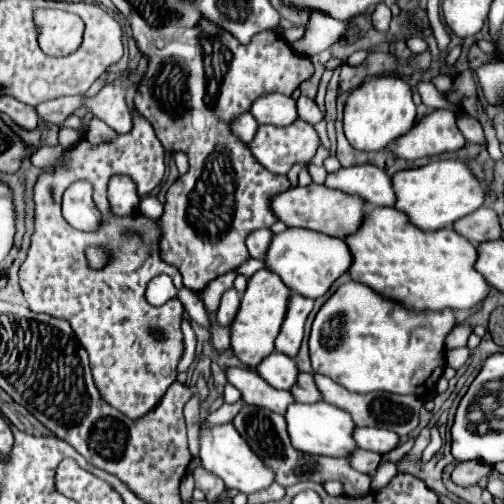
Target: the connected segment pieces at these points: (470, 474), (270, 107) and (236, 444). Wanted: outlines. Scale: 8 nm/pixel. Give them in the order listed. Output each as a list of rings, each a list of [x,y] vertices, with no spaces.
[[[466,461],[466,463],[458,463],[452,471],[452,481],[456,485],[476,485],[482,477],[488,475],[492,467],[480,463],[480,461]]]
[[[268,93],[254,101],[250,113],[260,125],[276,125],[286,127],[298,119],[296,101],[292,97],[280,93]]]
[[[202,423],[202,435],[200,435],[200,461],[202,465],[218,475],[228,489],[238,489],[240,493],[256,493],[262,489],[268,489],[274,483],[274,471],[250,449],[250,445],[240,437],[240,433],[234,429],[232,423],[218,425],[214,429],[208,429]]]

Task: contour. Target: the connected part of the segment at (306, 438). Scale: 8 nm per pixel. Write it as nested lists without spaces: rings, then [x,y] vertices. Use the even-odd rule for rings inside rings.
[[[318,401],[312,405],[292,403],[284,417],[288,423],[288,433],[290,433],[292,445],[296,445],[296,449],[300,449],[304,453],[328,455],[328,457],[350,457],[358,449],[358,443],[354,441],[356,423],[340,407],[332,407],[326,401]]]

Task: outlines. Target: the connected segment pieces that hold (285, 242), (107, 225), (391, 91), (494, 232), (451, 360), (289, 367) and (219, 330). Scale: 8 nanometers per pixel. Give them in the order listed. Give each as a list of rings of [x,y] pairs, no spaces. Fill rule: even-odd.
[[[292,227],[292,229],[286,229],[284,233],[274,235],[274,241],[268,249],[268,257],[264,263],[270,271],[282,277],[282,281],[290,287],[292,293],[318,299],[332,287],[332,283],[340,275],[344,275],[350,269],[352,253],[344,239]]]
[[[130,105],[130,111],[132,111],[132,123],[134,123],[132,125],[134,129],[130,133],[120,135],[120,133],[112,131],[98,117],[90,117],[84,125],[84,135],[82,135],[80,143],[64,151],[64,165],[58,165],[52,171],[42,171],[38,175],[36,185],[34,185],[34,233],[32,233],[28,257],[22,263],[18,275],[20,275],[20,287],[22,287],[24,297],[26,297],[32,311],[66,319],[72,325],[78,341],[82,343],[82,347],[90,355],[94,383],[96,383],[102,399],[110,407],[124,413],[126,417],[136,419],[136,417],[142,417],[144,413],[148,413],[150,409],[154,409],[158,405],[158,401],[162,399],[162,395],[166,393],[166,389],[176,381],[176,367],[178,367],[178,361],[182,359],[182,353],[184,353],[182,331],[180,331],[184,305],[180,303],[178,297],[172,297],[162,307],[154,307],[146,301],[146,295],[144,295],[148,281],[160,273],[170,275],[176,289],[183,287],[182,276],[178,273],[178,269],[172,265],[166,265],[160,259],[162,229],[158,225],[158,219],[148,219],[138,211],[130,213],[126,217],[114,215],[110,209],[110,203],[106,201],[106,185],[112,175],[120,173],[120,175],[132,177],[136,181],[140,197],[146,197],[154,187],[160,185],[160,181],[164,177],[164,169],[166,169],[164,153],[166,151],[164,151],[162,143],[156,139],[152,125],[136,111],[134,105]],[[78,179],[86,179],[92,183],[96,207],[104,217],[100,227],[90,233],[78,231],[78,229],[66,225],[66,219],[62,219],[62,211],[60,211],[62,193],[68,189],[68,185],[72,185]],[[101,245],[109,249],[110,263],[100,271],[92,271],[92,269],[88,269],[88,265],[84,261],[84,247]],[[152,329],[160,329],[164,333],[164,339],[162,341],[152,339]]]
[[[378,75],[356,87],[344,105],[344,133],[352,147],[362,151],[386,149],[396,137],[404,135],[416,119],[412,87],[398,75]]]
[[[480,207],[468,217],[462,217],[454,229],[458,229],[466,239],[474,243],[484,243],[484,241],[494,241],[502,237],[502,227],[498,221],[498,213],[490,207]]]
[[[458,347],[458,349],[450,349],[446,351],[446,363],[454,369],[460,369],[468,359],[468,349],[466,347]]]
[[[272,353],[268,355],[260,367],[256,367],[258,375],[264,377],[266,383],[270,383],[272,387],[276,389],[292,389],[292,385],[296,383],[296,377],[298,377],[298,367],[296,367],[296,361],[286,357],[284,353]]]
[[[210,315],[210,321],[212,321],[212,343],[214,343],[216,351],[218,353],[228,351],[230,349],[230,331],[226,331],[224,327],[218,327],[214,315]]]

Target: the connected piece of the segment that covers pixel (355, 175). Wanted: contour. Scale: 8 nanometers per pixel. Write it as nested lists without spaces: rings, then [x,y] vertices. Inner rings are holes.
[[[358,165],[330,173],[326,183],[330,189],[340,189],[350,195],[360,195],[368,207],[394,207],[396,193],[390,175],[374,165]]]

